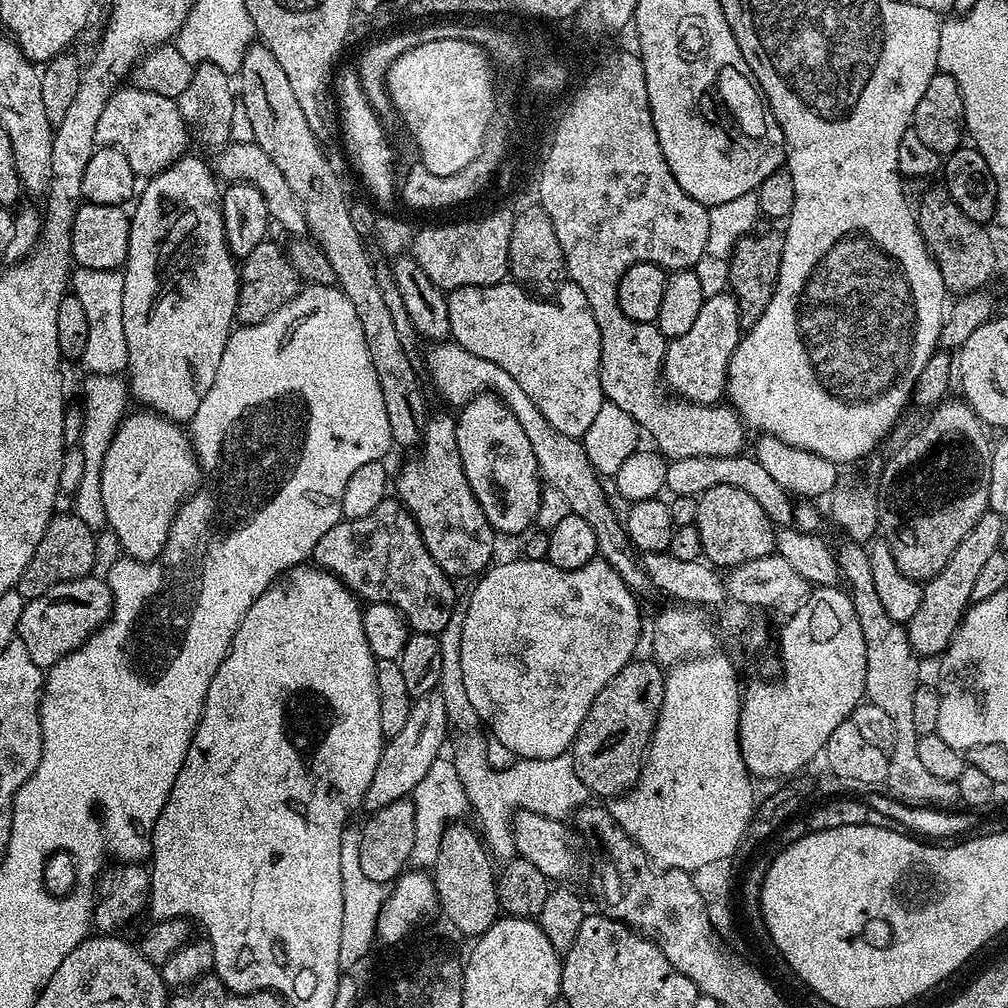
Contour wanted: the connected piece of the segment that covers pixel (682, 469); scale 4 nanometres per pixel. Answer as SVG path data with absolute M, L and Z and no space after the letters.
M755 455L695 456L694 458L673 460L667 465L667 487L673 488L673 493L681 496L698 498L703 492L719 484L744 487L746 494L750 494L750 498L754 498L754 502L758 502L766 510L773 525L786 526L791 523L792 504L784 500L786 491L760 465Z

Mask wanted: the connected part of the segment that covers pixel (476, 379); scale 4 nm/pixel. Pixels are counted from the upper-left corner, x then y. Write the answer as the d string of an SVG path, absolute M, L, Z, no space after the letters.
M444 342L439 346L429 348L432 349L426 352L428 376L432 379L433 386L440 391L441 398L446 403L453 404L453 409L459 410L485 390L491 390L499 396L505 406L512 411L514 418L518 418L518 426L522 426L522 430L526 430L526 438L530 438L530 446L536 455L536 466L543 483L547 487L556 488L561 492L562 496L566 498L566 502L569 503L571 515L581 516L592 523L601 549L609 548L612 552L629 551L628 533L624 531L618 516L616 520L615 514L612 513L612 508L608 505L607 498L604 497L604 488L599 484L601 481L598 479L598 473L592 469L590 458L584 452L583 443L577 437L562 434L562 430L554 430L554 426L550 426L550 422L546 422L542 410L538 410L538 406L534 406L534 401L522 391L522 386L518 386L518 382L514 382L514 378L510 378L510 374L506 374L506 370L502 370L502 366L494 366L494 362L486 362L486 358L478 358L478 354L470 354L470 350L466 350L455 342Z

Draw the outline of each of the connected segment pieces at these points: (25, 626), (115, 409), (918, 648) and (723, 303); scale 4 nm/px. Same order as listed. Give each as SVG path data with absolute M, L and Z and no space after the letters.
M99 575L84 576L80 580L62 582L58 586L50 586L46 594L27 601L22 610L22 618L18 622L18 639L26 646L30 658L39 668L49 669L54 667L66 654L70 654L76 648L82 647L100 627L108 621L112 615L112 592L108 589L107 579L98 578Z
M94 375L86 376L84 388L84 406L82 405L82 428L78 449L82 454L82 474L74 498L73 513L82 519L93 531L99 531L107 525L105 506L102 504L101 468L104 466L105 454L113 442L117 426L126 415L126 402L128 403L128 388L119 375Z
M985 512L982 518L978 518L974 530L970 530L970 534L966 534L962 542L958 542L958 550L950 554L950 562L946 562L939 574L924 584L922 602L914 613L914 618L910 618L906 625L908 641L917 657L936 658L948 649L948 643L958 630L964 613L973 603L974 582L978 574L982 574L982 565L989 560L990 554L1001 551L1000 539L1004 536L1004 520L1005 517L999 512Z
M727 291L717 296L709 295L704 301L698 318L690 330L678 338L668 340L664 349L663 383L672 392L677 392L681 401L690 404L715 405L725 395L728 387L730 358L742 335L740 311L736 300Z

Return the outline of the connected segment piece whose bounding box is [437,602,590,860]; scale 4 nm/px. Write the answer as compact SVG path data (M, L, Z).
M457 603L450 622L437 635L439 654L442 656L438 690L443 694L446 704L448 725L459 734L454 744L452 761L469 807L480 822L483 830L481 833L491 855L497 859L500 857L501 860L508 860L515 855L511 821L516 812L523 810L540 813L552 819L565 819L587 803L586 798L589 799L590 793L575 773L569 753L548 759L517 759L507 773L497 772L490 766L487 760L488 738L477 711L467 697L466 686L463 685L461 644L466 608L465 603Z

